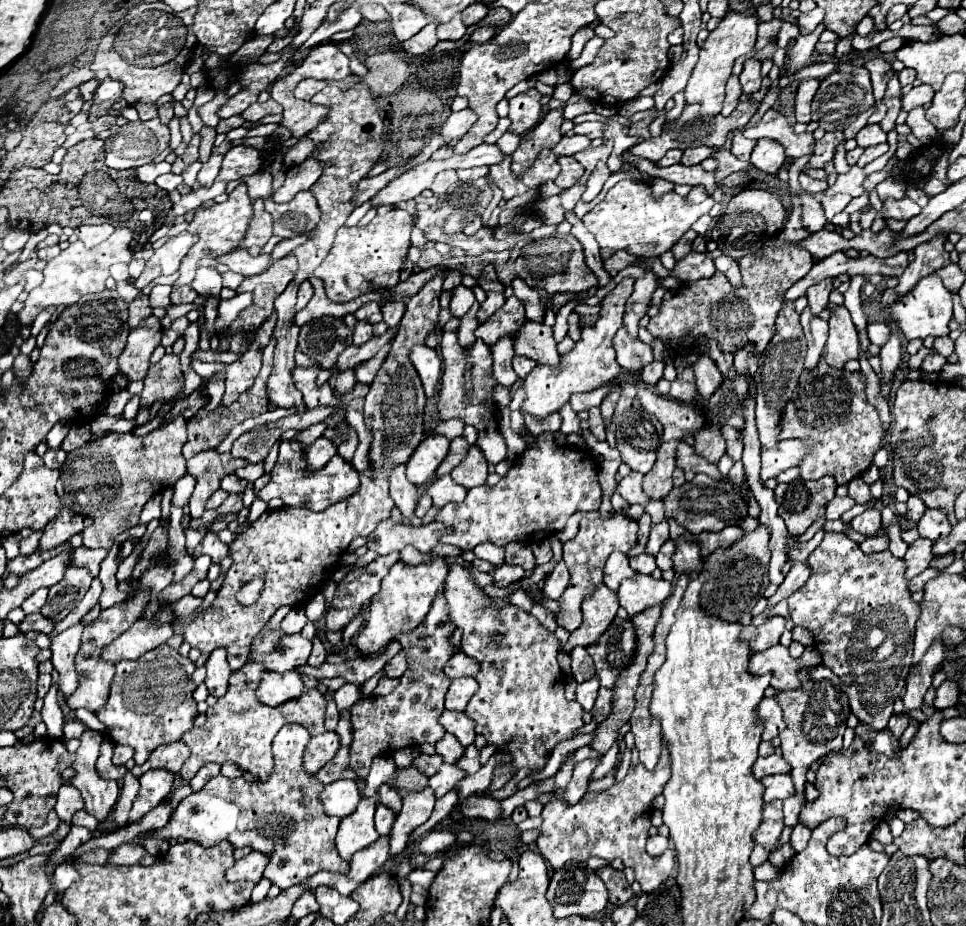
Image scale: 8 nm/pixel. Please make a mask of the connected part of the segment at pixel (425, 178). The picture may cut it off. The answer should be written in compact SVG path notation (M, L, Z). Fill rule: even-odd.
M428 160L416 168L412 168L410 172L402 174L400 178L392 180L384 190L380 190L374 198L372 198L372 204L378 208L378 206L388 206L388 204L398 204L400 200L410 200L410 198L416 198L422 190L430 188L434 176L442 170L446 170L448 164L446 160L440 160L440 162L434 162L434 160Z

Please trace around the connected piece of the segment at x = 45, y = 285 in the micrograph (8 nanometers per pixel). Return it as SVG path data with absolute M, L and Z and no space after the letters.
M116 228L108 240L104 240L102 244L98 244L94 248L86 248L78 240L78 242L70 244L66 250L62 250L54 260L50 260L46 264L44 282L28 294L24 308L18 312L20 324L30 326L36 320L36 316L50 306L70 306L70 304L76 304L84 294L102 292L106 288L104 284L110 276L110 266L116 262L130 262L132 260L132 252L130 252L132 238L134 238L132 230Z

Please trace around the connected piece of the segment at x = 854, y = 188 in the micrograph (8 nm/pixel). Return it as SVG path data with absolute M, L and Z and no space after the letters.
M852 166L850 172L846 172L846 174L838 174L836 182L834 182L824 194L832 196L832 194L842 192L842 194L850 194L850 196L856 198L856 196L860 196L860 194L864 192L862 184L864 184L866 178L868 178L868 176L864 174L864 168L860 168L860 166Z

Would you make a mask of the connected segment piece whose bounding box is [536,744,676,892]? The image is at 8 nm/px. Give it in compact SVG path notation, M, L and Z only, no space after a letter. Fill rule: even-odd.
M664 744L658 768L654 772L648 772L638 764L628 770L628 776L622 782L614 784L612 788L600 794L588 792L574 806L568 806L562 800L548 802L542 810L542 820L544 820L540 826L542 836L536 840L540 854L554 870L560 870L570 860L584 862L590 856L598 856L604 860L620 858L624 866L634 870L636 882L642 886L642 892L654 892L670 876L676 860L676 854L671 849L667 849L664 856L656 860L644 848L650 828L652 800L664 790L668 778L670 778L670 762ZM630 854L644 854L644 856L630 856Z

